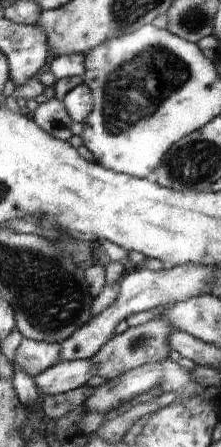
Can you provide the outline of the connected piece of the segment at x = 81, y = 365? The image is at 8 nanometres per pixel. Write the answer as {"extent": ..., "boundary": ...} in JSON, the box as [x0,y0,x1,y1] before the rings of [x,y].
{"extent":[33,360,96,396],"boundary":[[[90,360],[60,361],[39,373],[33,380],[36,387],[47,396],[72,391],[96,375],[96,365]]]}

